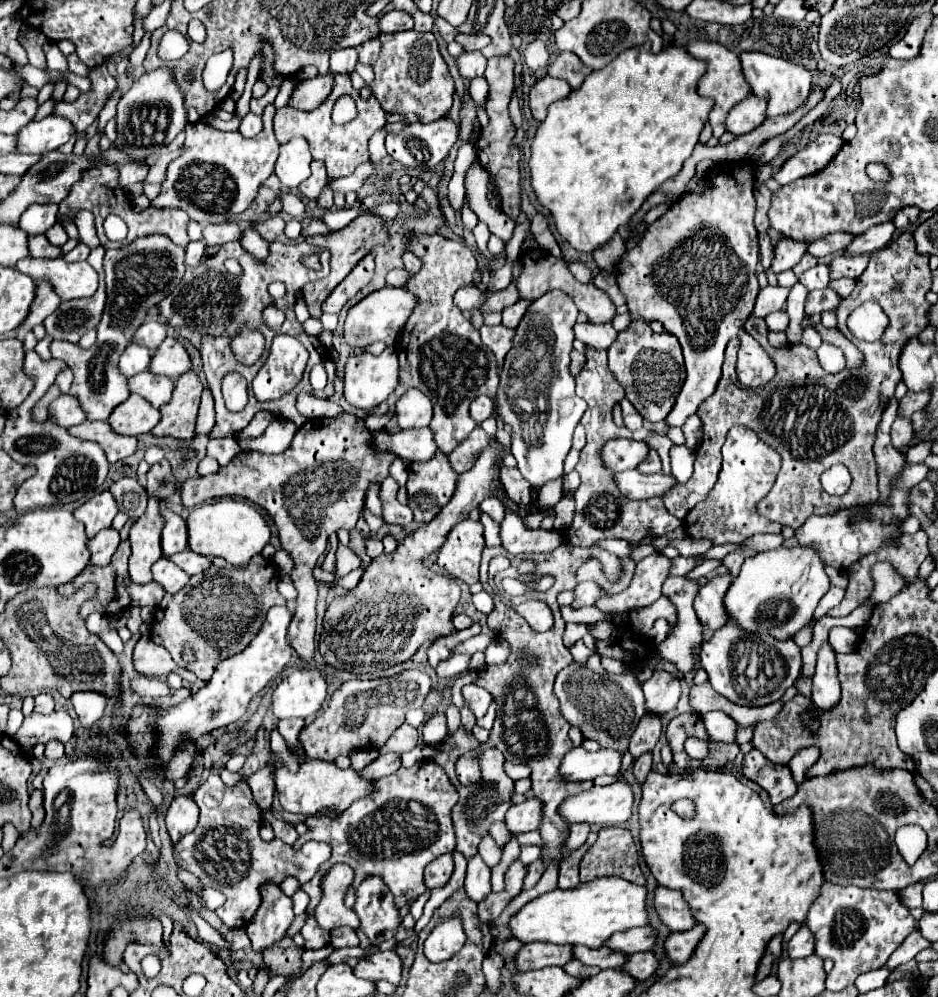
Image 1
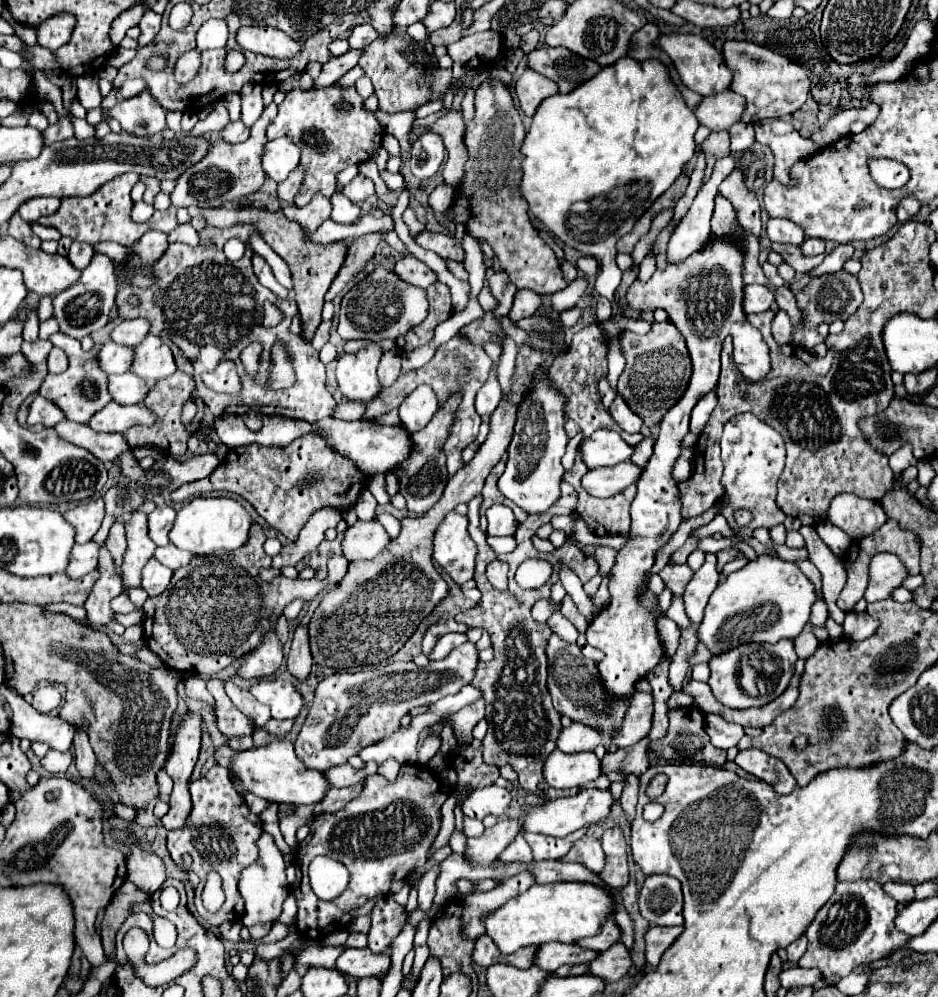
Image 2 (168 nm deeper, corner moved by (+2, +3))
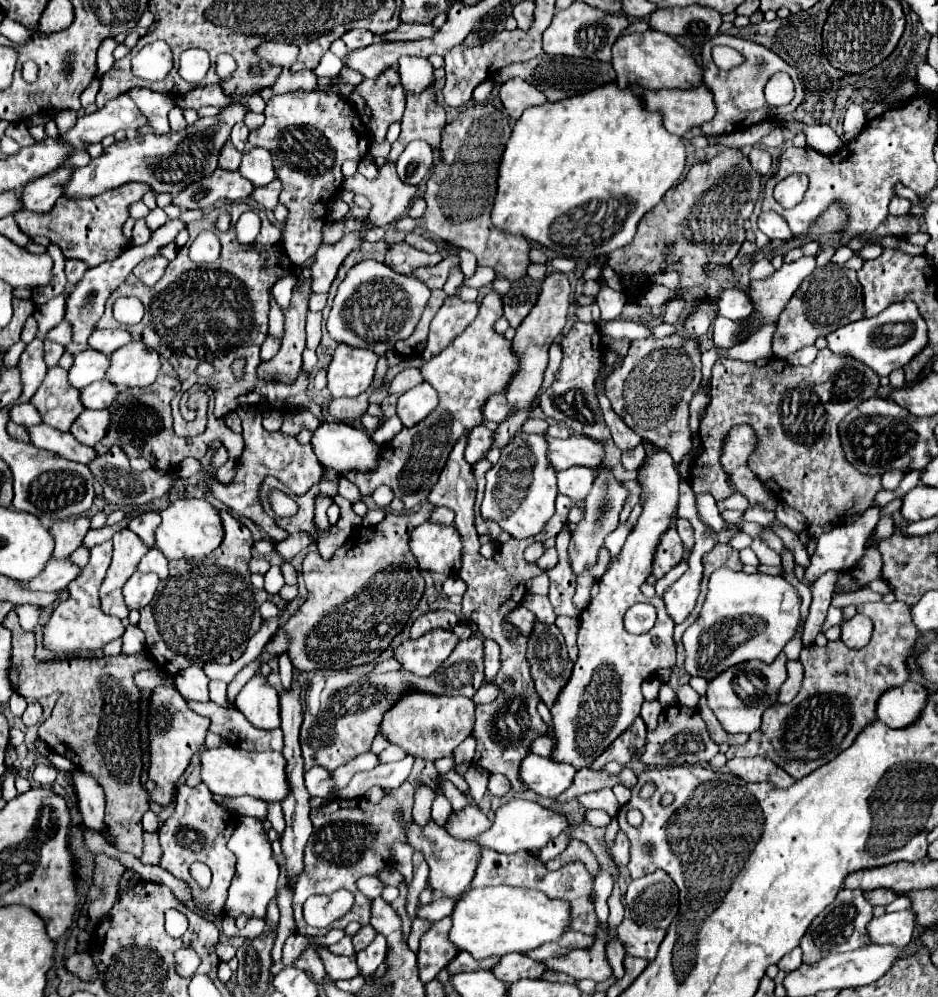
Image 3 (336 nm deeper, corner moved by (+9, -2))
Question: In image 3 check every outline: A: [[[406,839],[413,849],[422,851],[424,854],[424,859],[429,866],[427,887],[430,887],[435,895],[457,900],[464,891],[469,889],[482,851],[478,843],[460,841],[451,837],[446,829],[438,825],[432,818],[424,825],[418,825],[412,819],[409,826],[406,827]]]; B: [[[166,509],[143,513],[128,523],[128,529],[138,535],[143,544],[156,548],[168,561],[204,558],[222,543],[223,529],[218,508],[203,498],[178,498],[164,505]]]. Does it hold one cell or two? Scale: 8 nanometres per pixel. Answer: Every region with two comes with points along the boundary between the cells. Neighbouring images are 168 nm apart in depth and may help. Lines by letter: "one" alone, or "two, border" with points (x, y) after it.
A: one
B: two, border (158, 510), (160, 519), (154, 532), (155, 547)

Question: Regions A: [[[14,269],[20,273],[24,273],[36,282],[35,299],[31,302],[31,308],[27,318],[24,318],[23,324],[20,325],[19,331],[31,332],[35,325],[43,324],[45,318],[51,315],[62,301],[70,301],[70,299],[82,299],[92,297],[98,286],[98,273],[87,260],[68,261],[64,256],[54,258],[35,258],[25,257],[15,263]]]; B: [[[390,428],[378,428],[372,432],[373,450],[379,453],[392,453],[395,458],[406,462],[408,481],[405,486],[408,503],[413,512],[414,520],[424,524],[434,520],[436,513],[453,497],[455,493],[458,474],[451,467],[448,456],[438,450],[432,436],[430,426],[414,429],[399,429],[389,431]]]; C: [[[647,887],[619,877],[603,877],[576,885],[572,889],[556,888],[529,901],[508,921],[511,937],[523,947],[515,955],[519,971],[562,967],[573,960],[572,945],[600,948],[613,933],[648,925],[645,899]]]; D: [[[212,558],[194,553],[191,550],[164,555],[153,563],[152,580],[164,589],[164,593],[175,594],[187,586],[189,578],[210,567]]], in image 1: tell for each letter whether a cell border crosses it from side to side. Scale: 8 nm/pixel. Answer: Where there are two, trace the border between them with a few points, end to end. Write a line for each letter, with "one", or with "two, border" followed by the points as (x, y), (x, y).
A: two, border (36, 282), (42, 280), (48, 283), (61, 301)
B: two, border (437, 449), (426, 460), (414, 460), (407, 463)
C: two, border (523, 945), (534, 941), (545, 941), (555, 944), (569, 944), (571, 946)
D: two, border (162, 556), (170, 559), (190, 575)

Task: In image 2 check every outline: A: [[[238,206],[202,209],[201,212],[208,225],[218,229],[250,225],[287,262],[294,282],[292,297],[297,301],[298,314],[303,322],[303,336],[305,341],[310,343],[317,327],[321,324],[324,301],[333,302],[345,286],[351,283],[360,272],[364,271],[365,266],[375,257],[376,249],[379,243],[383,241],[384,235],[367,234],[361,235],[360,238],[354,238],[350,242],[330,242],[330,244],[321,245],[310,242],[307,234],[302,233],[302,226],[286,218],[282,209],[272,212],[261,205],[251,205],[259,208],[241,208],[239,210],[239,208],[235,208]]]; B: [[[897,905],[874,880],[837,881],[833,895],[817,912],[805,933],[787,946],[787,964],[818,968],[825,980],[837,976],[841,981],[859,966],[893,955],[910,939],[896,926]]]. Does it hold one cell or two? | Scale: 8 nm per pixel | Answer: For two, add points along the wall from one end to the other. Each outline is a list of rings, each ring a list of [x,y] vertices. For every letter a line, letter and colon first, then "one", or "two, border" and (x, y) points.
A: two, border (349, 242), (344, 262), (323, 296), (324, 300)
B: two, border (804, 933), (807, 938), (807, 946), (799, 958), (798, 964)

